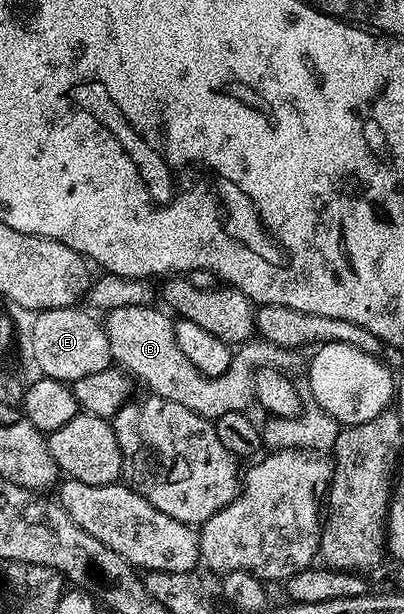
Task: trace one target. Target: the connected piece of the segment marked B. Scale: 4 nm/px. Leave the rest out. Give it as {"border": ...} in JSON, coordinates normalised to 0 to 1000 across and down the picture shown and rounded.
{"border":[[[314,498],[265,507],[252,529],[272,554],[272,573],[280,591],[314,606],[339,624],[359,622],[374,640],[413,655],[450,658],[490,678],[530,684],[559,678],[559,671],[611,669],[629,655],[629,611],[636,603],[671,599],[700,606],[723,606],[743,590],[743,577],[728,570],[700,570],[651,554],[604,559],[577,575],[569,599],[537,616],[512,616],[441,567],[431,554],[431,524],[403,503],[374,498]]]}

